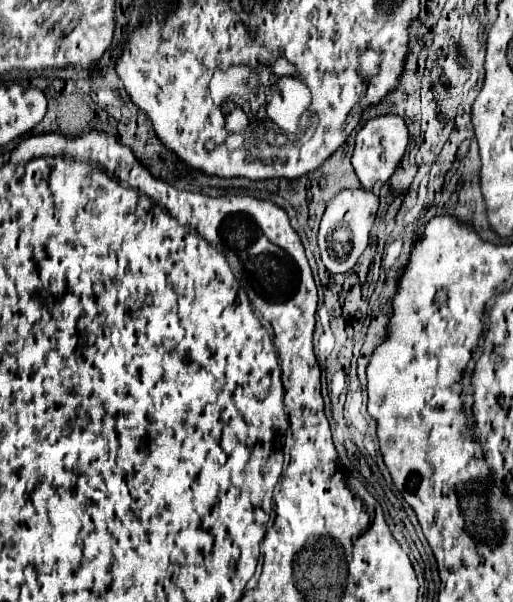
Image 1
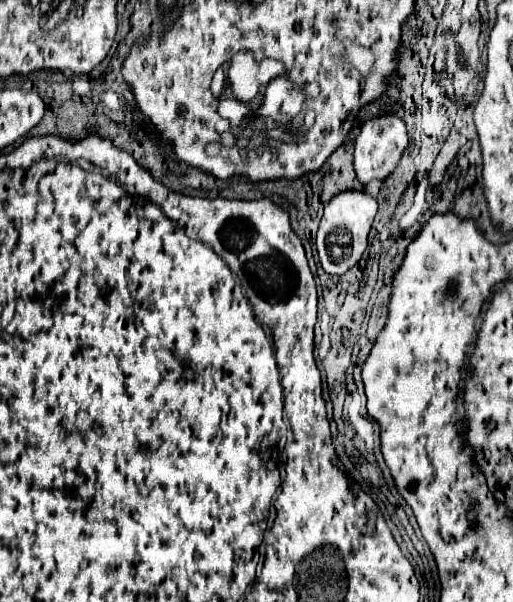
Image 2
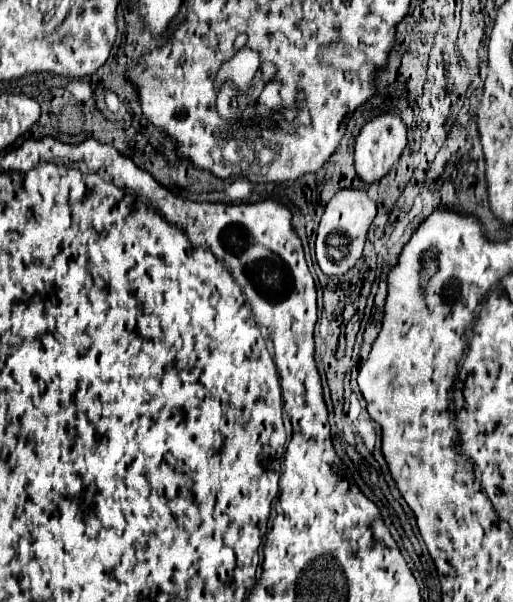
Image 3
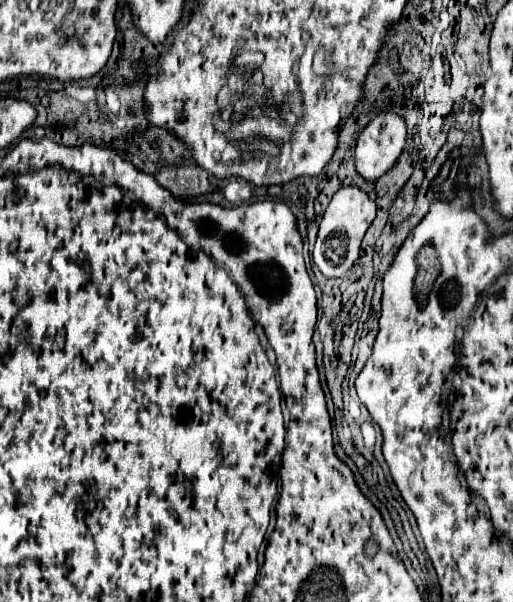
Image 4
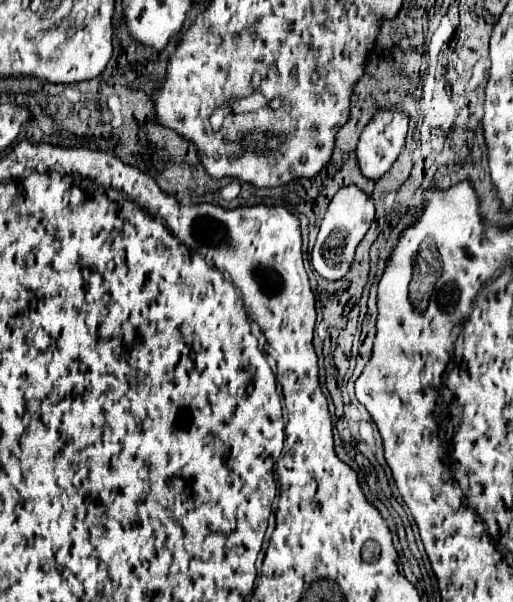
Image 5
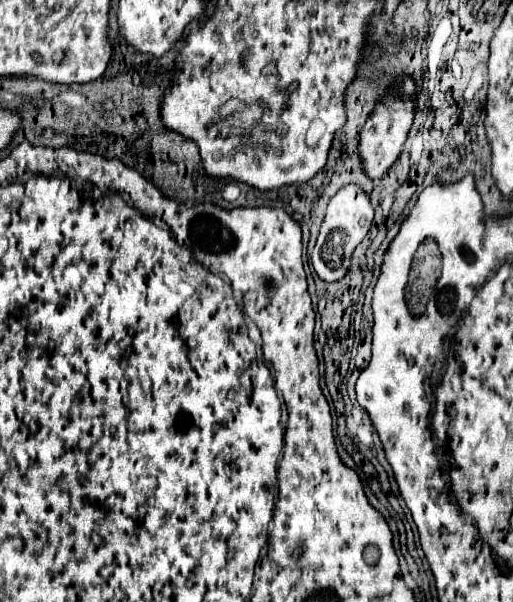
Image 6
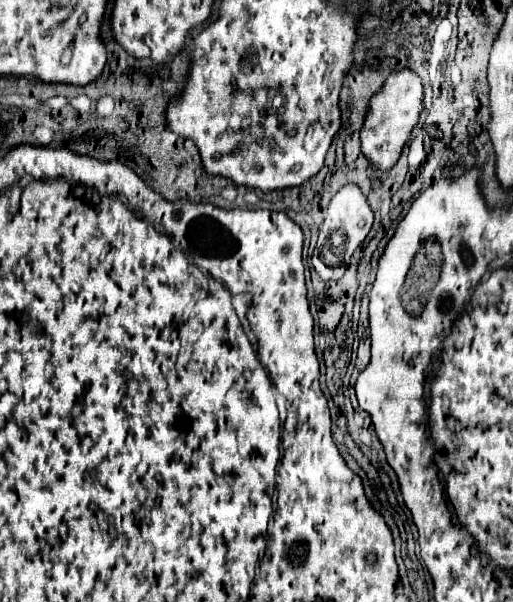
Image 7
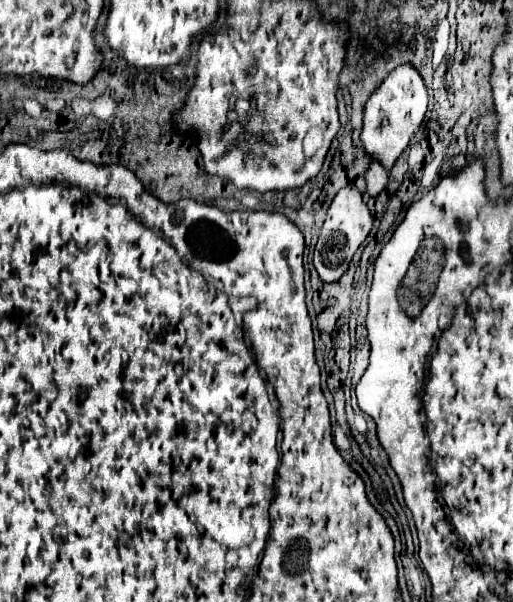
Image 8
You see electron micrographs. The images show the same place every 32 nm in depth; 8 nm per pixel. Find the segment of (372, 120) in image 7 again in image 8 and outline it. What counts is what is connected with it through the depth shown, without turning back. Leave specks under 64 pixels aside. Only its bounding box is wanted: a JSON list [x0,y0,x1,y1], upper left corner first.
[362,64,428,168]

